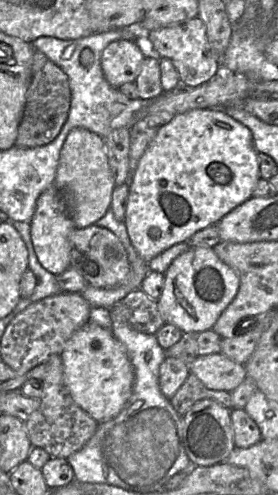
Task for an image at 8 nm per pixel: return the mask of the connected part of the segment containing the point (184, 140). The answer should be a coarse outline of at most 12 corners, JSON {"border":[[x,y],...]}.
{"border":[[174,115],[130,178],[124,223],[149,263],[252,197],[248,127]]}

